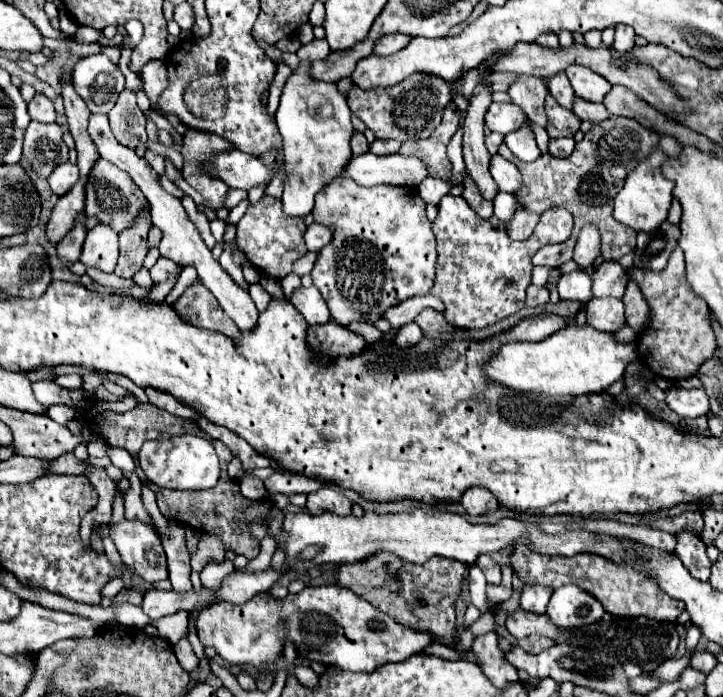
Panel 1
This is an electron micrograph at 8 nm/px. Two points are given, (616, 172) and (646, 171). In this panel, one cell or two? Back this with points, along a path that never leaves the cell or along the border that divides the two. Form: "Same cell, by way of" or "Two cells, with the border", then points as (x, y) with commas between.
Two cells, with the border (613, 212), (614, 199), (624, 186), (628, 173), (633, 168), (636, 168), (636, 165), (639, 165), (640, 161), (645, 159), (658, 144)

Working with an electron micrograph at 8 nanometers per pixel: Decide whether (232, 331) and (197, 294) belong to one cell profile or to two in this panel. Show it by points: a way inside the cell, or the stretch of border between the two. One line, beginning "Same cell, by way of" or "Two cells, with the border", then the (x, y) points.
Same cell, by way of (213, 324)

